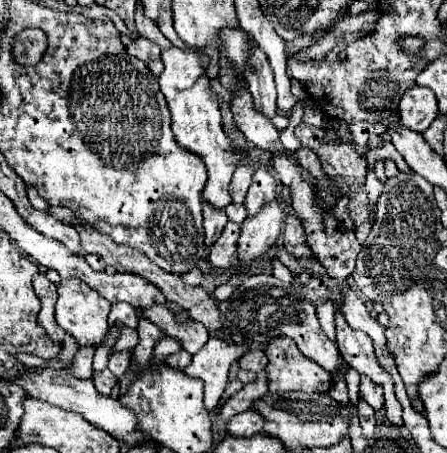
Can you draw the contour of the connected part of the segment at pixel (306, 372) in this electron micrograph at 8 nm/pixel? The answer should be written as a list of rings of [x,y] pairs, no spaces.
[[[289,337],[273,339],[267,349],[269,357],[267,375],[271,393],[303,391],[303,393],[327,393],[333,377],[325,373],[315,361],[309,361]]]

